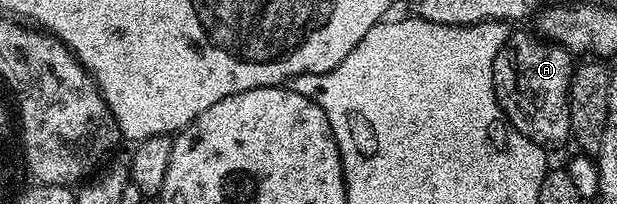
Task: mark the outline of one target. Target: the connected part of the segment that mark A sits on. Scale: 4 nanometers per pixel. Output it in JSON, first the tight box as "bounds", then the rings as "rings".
{"bounds":[493,33,575,148],"rings":[[[514,33],[499,48],[493,65],[493,87],[510,127],[527,136],[527,140],[552,148],[568,143],[571,138],[569,87],[573,84],[575,58],[562,46],[533,38]]]}

